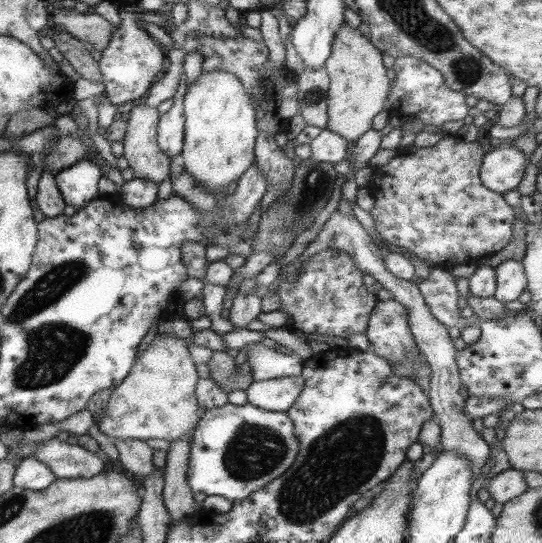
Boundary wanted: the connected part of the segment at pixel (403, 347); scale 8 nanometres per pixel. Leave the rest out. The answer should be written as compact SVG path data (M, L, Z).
M394 299L378 300L369 315L365 334L370 344L369 351L387 361L393 371L403 360L409 358L425 360L411 337L409 323L407 323L407 309Z

